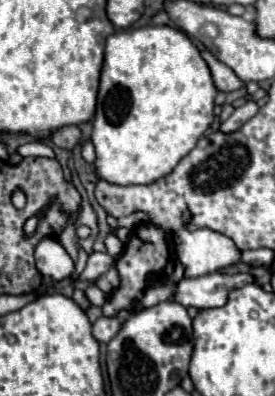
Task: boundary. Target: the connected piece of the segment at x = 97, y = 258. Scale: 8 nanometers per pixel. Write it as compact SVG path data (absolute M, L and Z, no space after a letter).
M92 252L88 256L88 264L86 264L84 272L80 274L80 278L94 282L98 276L102 276L104 272L110 270L110 260L112 260L112 256L108 256L106 252Z

